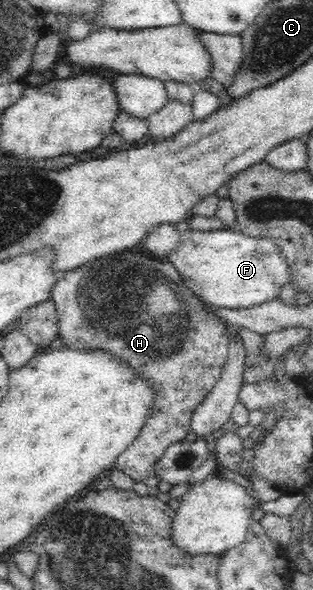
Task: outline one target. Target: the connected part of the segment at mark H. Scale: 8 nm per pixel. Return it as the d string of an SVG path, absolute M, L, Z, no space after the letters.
M131 251L99 257L79 269L61 273L51 296L50 300L57 308L58 335L62 345L79 351L106 351L135 370L135 374L153 388L154 402L142 430L115 460L113 468L123 470L135 482L143 481L148 487L156 486L159 483L159 476L155 474L157 461L163 457L167 447L185 440L194 409L221 379L223 366L228 358L230 333L225 328L227 323L187 288L177 269L167 259L151 259Z

